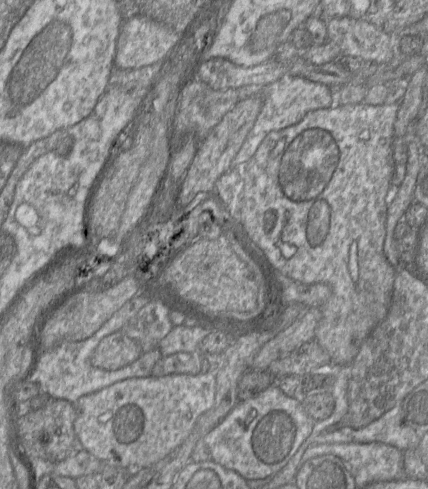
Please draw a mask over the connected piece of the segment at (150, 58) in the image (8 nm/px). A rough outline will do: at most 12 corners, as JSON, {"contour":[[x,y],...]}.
{"contour":[[144,15],[123,19],[114,66],[166,61],[186,36]]}

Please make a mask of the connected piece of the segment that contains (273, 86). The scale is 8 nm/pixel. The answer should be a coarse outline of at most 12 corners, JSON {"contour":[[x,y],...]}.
{"contour":[[292,75],[262,86],[261,111],[235,156],[270,132],[334,106],[334,90]]}

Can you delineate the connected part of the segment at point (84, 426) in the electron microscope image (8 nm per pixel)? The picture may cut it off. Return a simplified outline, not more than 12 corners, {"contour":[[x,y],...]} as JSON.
{"contour":[[215,373],[128,378],[81,396],[88,453],[150,467],[214,405]]}

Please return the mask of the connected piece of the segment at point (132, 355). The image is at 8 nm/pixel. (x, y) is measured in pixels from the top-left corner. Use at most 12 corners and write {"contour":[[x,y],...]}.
{"contour":[[120,330],[100,341],[90,356],[97,368],[114,371],[142,354]]}

